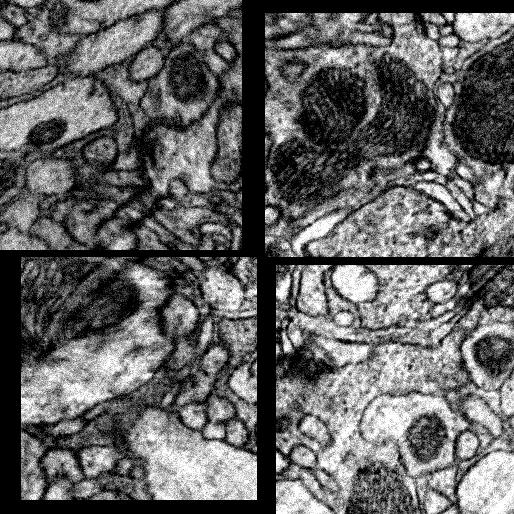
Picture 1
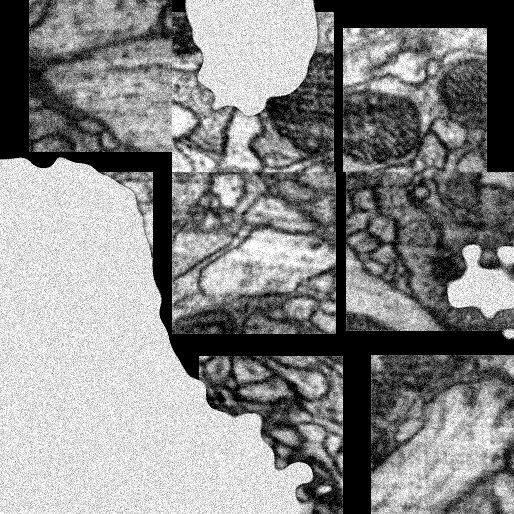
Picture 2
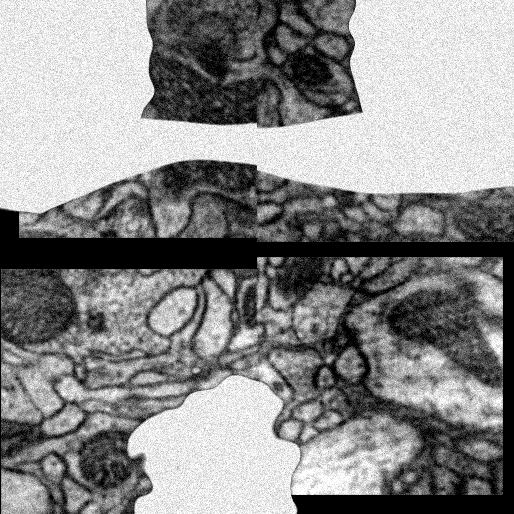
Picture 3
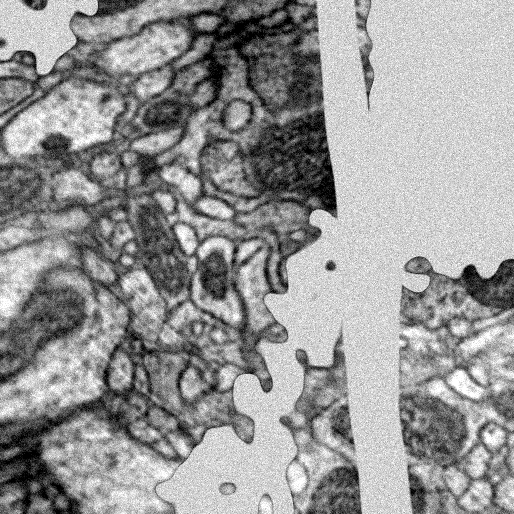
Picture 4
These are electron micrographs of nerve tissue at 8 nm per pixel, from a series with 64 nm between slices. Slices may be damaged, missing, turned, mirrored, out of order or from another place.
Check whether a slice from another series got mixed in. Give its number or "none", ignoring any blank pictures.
none

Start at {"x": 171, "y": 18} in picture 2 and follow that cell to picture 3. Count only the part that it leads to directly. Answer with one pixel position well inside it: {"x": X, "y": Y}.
{"x": 349, "y": 366}

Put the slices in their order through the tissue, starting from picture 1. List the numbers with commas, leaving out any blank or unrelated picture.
1, 3, 4, 2

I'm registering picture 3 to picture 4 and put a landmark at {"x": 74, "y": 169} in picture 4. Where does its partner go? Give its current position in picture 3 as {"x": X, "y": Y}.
{"x": 413, "y": 201}

